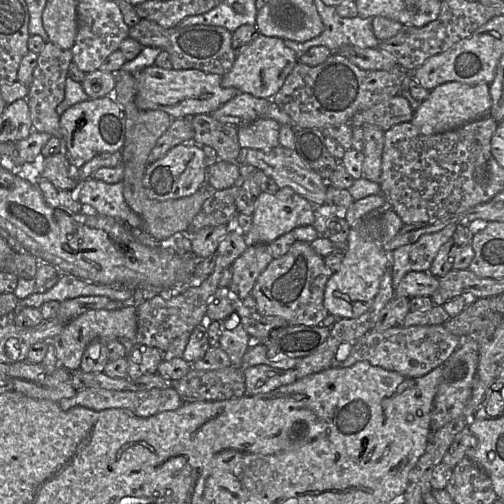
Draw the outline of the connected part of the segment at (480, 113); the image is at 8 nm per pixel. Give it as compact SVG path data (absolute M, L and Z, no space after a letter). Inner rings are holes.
M447 82L430 91L428 98L415 110L411 123L424 135L440 134L490 116L491 107L489 84L467 85L460 82Z

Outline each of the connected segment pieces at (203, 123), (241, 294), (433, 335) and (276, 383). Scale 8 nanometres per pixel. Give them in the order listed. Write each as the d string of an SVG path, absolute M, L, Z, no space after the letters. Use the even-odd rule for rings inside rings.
M210 114L194 115L191 121L195 131L194 143L214 148L218 160L238 163L241 148L238 143L237 126L219 122Z
M254 244L246 250L231 265L233 277L229 288L241 300L251 294L258 276L272 261L269 244Z
M443 324L395 326L384 331L368 331L351 344L344 360L333 361L332 367L350 367L365 360L374 366L395 371L407 377L421 377L434 368L443 365L461 345L461 338L448 331Z
M265 364L243 367L243 373L245 396L267 393L297 380L295 369L279 369Z

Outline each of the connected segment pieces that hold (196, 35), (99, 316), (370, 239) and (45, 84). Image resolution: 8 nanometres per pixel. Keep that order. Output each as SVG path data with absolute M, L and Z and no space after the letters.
M140 19L136 25L129 28L128 36L143 47L157 47L166 51L175 70L197 69L223 76L231 69L237 56L231 45L232 33L219 26L193 25L164 28L154 21Z
M123 304L116 309L90 310L64 325L63 330L51 339L58 360L58 366L69 372L79 370L81 358L87 344L93 339L105 341L126 338L134 342L137 333L137 308L131 304Z
M386 206L351 227L343 261L339 269L328 279L324 291L324 307L328 313L336 316L337 320L356 318L373 304L380 289L381 280L385 272L390 269L390 253L385 250L385 244L396 236L403 225L396 211Z
M50 40L44 44L42 51L38 54L37 66L34 69L33 80L28 87L29 91L26 97L33 131L61 137L60 115L56 108L65 95L65 81L68 77L68 68L71 62L71 49L61 49Z

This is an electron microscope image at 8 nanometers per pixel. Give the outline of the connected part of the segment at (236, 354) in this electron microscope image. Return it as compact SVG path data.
M236 313L219 321L219 324L219 347L228 354L233 366L241 366L243 356L252 343L252 338L245 331L240 317Z

